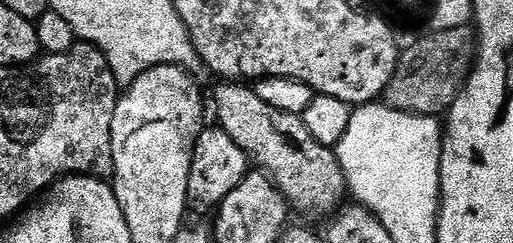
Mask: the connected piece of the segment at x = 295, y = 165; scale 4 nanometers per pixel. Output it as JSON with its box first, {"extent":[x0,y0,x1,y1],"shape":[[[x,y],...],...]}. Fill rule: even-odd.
{"extent":[211,83,347,218],"shape":[[[221,83],[218,86],[213,101],[211,97],[212,108],[213,105],[217,108],[216,124],[227,131],[239,147],[243,147],[258,170],[273,178],[290,206],[309,217],[328,218],[336,214],[347,197],[345,172],[336,152],[319,143],[311,131],[307,131],[304,116],[278,111],[276,107],[263,103],[248,84]]]}

